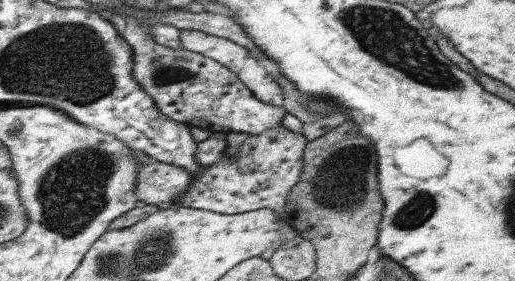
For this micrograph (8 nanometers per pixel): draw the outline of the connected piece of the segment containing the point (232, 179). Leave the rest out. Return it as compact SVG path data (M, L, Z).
M282 124L263 131L262 134L246 134L246 140L237 155L229 158L229 155L225 154L219 161L196 172L197 175L192 175L194 182L183 198L178 200L177 206L226 215L271 208L283 219L287 219L290 211L289 194L301 178L307 143L302 132L288 130Z

